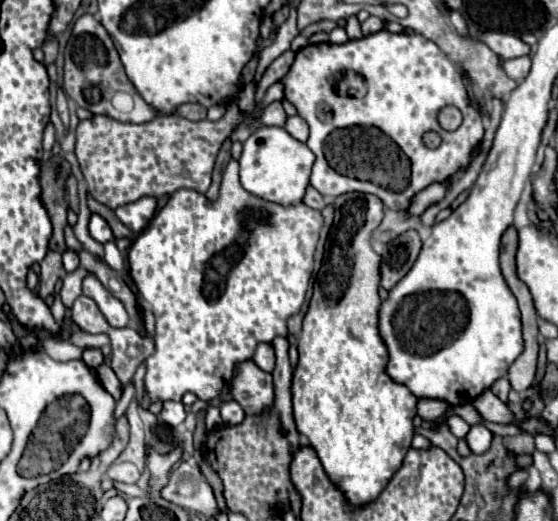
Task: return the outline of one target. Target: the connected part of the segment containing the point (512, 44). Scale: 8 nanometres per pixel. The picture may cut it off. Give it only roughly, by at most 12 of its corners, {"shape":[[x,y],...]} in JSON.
{"shape":[[480,32],[502,60],[530,56],[532,48],[504,32]]}

